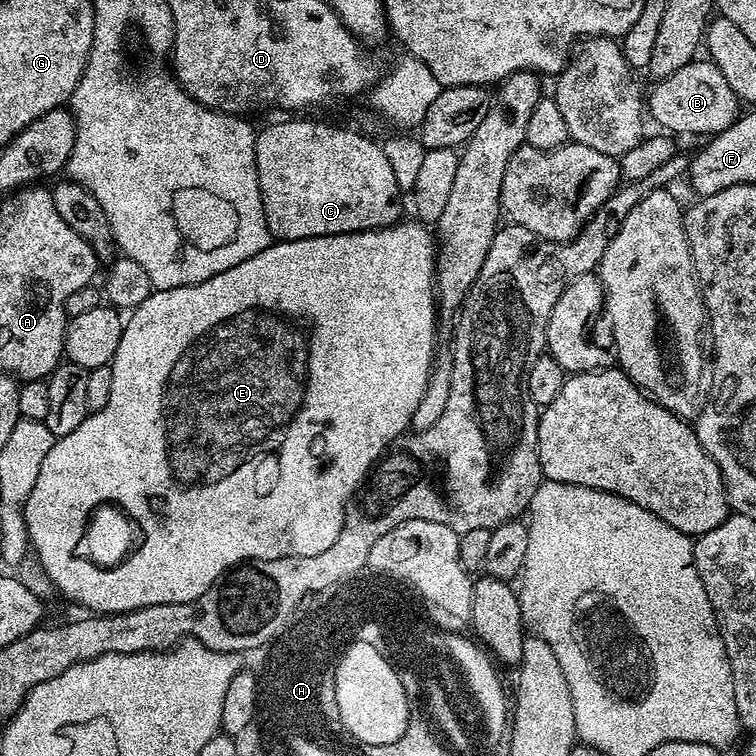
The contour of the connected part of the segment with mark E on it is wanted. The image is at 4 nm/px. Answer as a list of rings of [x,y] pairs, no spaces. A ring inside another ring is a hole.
[[[412,219],[413,221],[406,220],[390,224],[387,228],[375,228],[369,232],[347,232],[333,236],[315,236],[301,240],[273,242],[266,250],[254,254],[254,258],[246,258],[246,262],[238,262],[238,266],[230,266],[230,270],[222,270],[222,274],[214,274],[214,278],[206,278],[206,282],[198,282],[194,286],[182,286],[174,290],[162,290],[161,292],[154,290],[144,302],[131,309],[129,316],[132,317],[127,317],[124,320],[122,338],[118,342],[118,350],[110,365],[112,370],[110,402],[106,402],[106,406],[102,406],[102,410],[89,412],[82,422],[82,426],[78,426],[78,430],[70,430],[70,434],[53,439],[50,454],[46,454],[46,459],[42,462],[38,482],[34,482],[34,490],[30,490],[30,498],[24,507],[24,521],[31,551],[35,555],[36,552],[40,555],[41,570],[48,575],[49,582],[66,599],[77,600],[82,607],[88,608],[84,610],[92,614],[129,612],[146,606],[194,602],[194,598],[202,598],[202,594],[206,594],[206,590],[210,590],[212,584],[216,583],[228,569],[234,568],[238,564],[250,560],[273,560],[287,556],[313,556],[322,554],[322,550],[330,550],[330,546],[334,546],[334,538],[338,538],[338,534],[344,528],[344,513],[350,501],[357,495],[358,489],[365,483],[366,477],[373,471],[377,461],[385,455],[389,445],[409,431],[414,418],[414,410],[418,410],[418,402],[422,402],[422,394],[426,394],[426,382],[430,378],[430,370],[438,351],[438,345],[436,345],[438,309],[434,291],[438,244],[433,233],[423,223],[417,222],[415,219]]]

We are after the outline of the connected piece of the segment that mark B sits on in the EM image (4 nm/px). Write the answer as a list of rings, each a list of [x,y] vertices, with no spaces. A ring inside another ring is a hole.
[[[707,58],[692,60],[682,70],[670,74],[670,78],[657,80],[651,85],[652,93],[647,93],[646,108],[661,124],[661,129],[669,133],[676,132],[708,132],[715,134],[724,132],[737,120],[742,112],[742,101],[730,90],[722,70]]]

